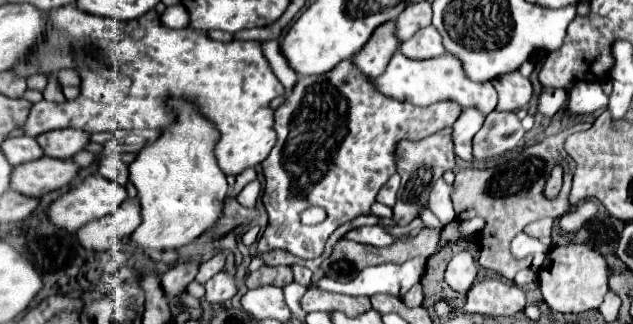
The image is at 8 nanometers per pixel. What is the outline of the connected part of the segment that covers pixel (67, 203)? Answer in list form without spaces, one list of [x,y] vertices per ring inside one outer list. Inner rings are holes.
[[[86,176],[78,186],[74,186],[72,190],[68,190],[66,194],[62,194],[58,200],[54,200],[48,210],[46,216],[48,220],[68,232],[76,232],[78,228],[82,228],[84,224],[88,224],[90,220],[102,218],[106,214],[112,214],[118,210],[118,206],[126,200],[126,188],[118,186],[116,182],[104,178],[104,176]]]

